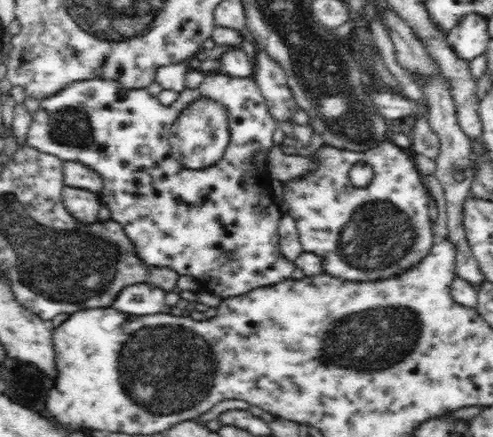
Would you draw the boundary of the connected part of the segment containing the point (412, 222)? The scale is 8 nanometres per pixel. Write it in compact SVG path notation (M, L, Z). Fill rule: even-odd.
M391 139L365 152L339 150L324 145L316 150L314 158L316 167L310 173L285 181L282 186L288 214L295 221L303 253L315 254L322 259L324 269L331 276L351 282L385 280L397 276L429 255L436 241L429 219L428 204L431 196L413 158L402 147L394 144ZM358 163L369 164L373 171L373 178L365 188L353 186L349 182L349 170Z

